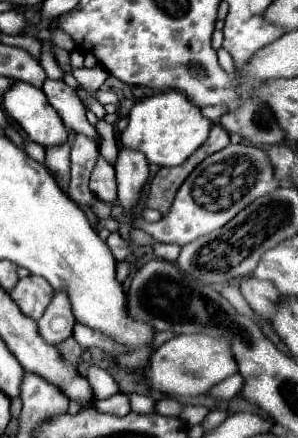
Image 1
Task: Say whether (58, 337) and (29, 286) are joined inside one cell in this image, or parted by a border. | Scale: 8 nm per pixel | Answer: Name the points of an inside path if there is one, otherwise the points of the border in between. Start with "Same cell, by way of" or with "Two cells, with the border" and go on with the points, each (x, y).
Two cells, with the border (36, 320), (38, 320), (44, 314), (46, 307), (48, 307), (50, 301), (52, 301), (52, 297), (55, 291)

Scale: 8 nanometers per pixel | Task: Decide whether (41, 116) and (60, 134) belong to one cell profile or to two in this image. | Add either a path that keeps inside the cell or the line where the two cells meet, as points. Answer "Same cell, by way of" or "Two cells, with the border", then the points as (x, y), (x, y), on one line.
Same cell, by way of (54, 121)

